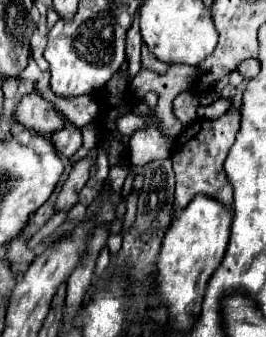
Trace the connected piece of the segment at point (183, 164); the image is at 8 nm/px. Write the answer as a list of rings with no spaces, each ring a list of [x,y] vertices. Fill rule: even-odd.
[[[233,105],[217,119],[199,119],[197,123],[187,125],[181,135],[177,137],[173,145],[173,171],[175,171],[175,211],[181,211],[195,195],[203,193],[209,197],[215,197],[223,205],[231,207],[233,203],[233,189],[227,181],[227,175],[223,173],[223,161],[235,141],[235,135],[239,131],[241,123],[241,111]]]

